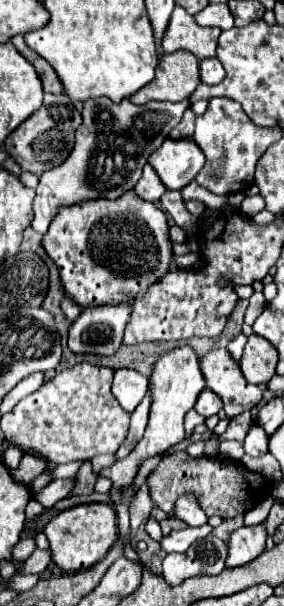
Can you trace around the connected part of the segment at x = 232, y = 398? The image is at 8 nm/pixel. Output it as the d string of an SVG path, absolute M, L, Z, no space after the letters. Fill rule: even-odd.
M213 349L201 357L201 371L207 387L223 399L227 417L237 417L261 401L261 389L245 381L239 363L227 349Z

